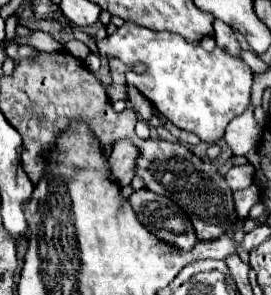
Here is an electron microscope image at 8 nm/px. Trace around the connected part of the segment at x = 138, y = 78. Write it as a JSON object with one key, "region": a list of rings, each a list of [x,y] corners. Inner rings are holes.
{"region":[[[126,22],[112,36],[98,40],[98,54],[122,60],[128,68],[144,64],[146,72],[126,72],[126,82],[136,86],[172,124],[194,132],[202,142],[214,144],[224,136],[232,118],[240,116],[250,104],[252,70],[240,58],[214,48],[212,54],[188,44],[172,32],[154,32]]]}

